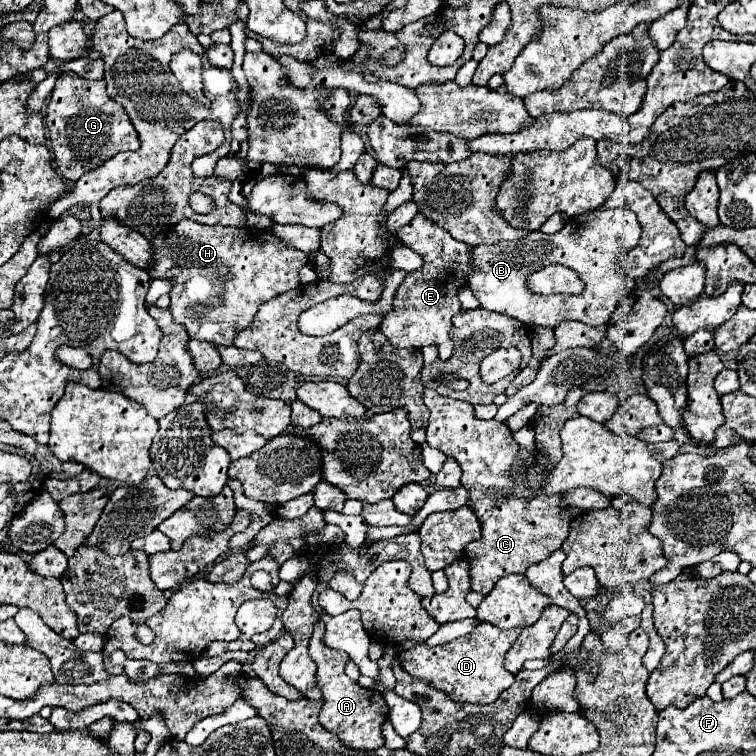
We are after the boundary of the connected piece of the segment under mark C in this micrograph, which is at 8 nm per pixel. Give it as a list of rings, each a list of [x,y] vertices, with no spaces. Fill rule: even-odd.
[[[426,387],[422,393],[424,405],[430,409],[430,421],[426,427],[426,443],[440,449],[444,455],[458,461],[462,467],[462,485],[470,489],[468,505],[474,507],[480,525],[482,537],[476,543],[466,547],[466,555],[476,555],[470,559],[470,583],[472,591],[488,595],[494,583],[510,573],[526,573],[534,563],[546,559],[552,551],[560,549],[568,535],[570,521],[560,519],[562,507],[556,503],[560,495],[542,495],[530,497],[532,489],[540,487],[544,481],[544,467],[532,463],[528,467],[526,483],[512,483],[508,479],[510,465],[516,459],[518,443],[512,437],[512,431],[500,421],[480,421],[474,417],[474,405],[442,397],[434,389]]]

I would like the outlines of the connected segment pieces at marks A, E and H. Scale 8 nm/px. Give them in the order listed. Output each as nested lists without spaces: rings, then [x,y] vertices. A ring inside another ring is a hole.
[[[318,619],[316,627],[314,627],[314,633],[312,633],[312,639],[310,639],[310,657],[318,665],[316,681],[318,681],[318,687],[322,691],[322,699],[324,699],[318,721],[322,723],[324,729],[338,735],[342,745],[346,745],[348,749],[374,751],[378,747],[384,747],[382,725],[384,725],[384,719],[388,719],[388,715],[390,715],[388,703],[384,701],[384,697],[378,691],[364,689],[364,687],[360,687],[358,683],[354,683],[352,679],[346,677],[344,667],[350,661],[350,657],[344,651],[328,647],[324,643],[324,635],[326,635],[324,621]]]
[[[416,215],[408,227],[402,227],[400,241],[424,259],[424,267],[420,271],[406,273],[404,283],[396,291],[394,309],[384,315],[380,331],[394,347],[400,349],[422,349],[426,345],[438,345],[440,359],[446,361],[452,355],[452,341],[448,339],[452,317],[462,311],[456,291],[460,285],[466,285],[466,277],[470,273],[470,247],[456,241],[448,231],[440,229],[432,221],[424,219],[424,215]]]
[[[182,219],[180,223],[176,223],[172,229],[168,229],[166,233],[160,233],[156,237],[150,239],[150,245],[152,245],[152,265],[146,269],[150,279],[168,279],[172,283],[172,289],[170,289],[170,311],[172,311],[172,317],[174,317],[174,323],[178,325],[184,325],[190,339],[198,339],[198,341],[208,341],[208,343],[216,343],[218,347],[220,345],[234,345],[234,339],[240,331],[244,331],[246,327],[252,325],[256,313],[258,313],[258,307],[290,289],[296,289],[300,285],[300,279],[298,279],[298,269],[308,261],[308,255],[304,251],[298,251],[298,249],[292,249],[288,247],[286,241],[278,239],[276,235],[272,235],[270,231],[260,231],[260,229],[252,229],[252,227],[244,227],[244,229],[236,229],[236,227],[222,227],[222,225],[200,225],[196,221],[190,221],[190,219]]]

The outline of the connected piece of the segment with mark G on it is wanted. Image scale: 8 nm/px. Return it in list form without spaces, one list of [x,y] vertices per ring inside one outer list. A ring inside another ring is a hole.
[[[72,71],[60,73],[56,79],[56,85],[50,93],[50,101],[46,105],[46,127],[48,127],[50,139],[52,139],[56,167],[62,173],[62,177],[68,181],[80,179],[80,175],[96,169],[100,163],[104,163],[106,159],[110,159],[112,155],[116,155],[120,151],[138,151],[140,149],[138,133],[136,133],[126,109],[108,97],[106,81],[104,79],[96,79],[96,81],[84,79]]]

